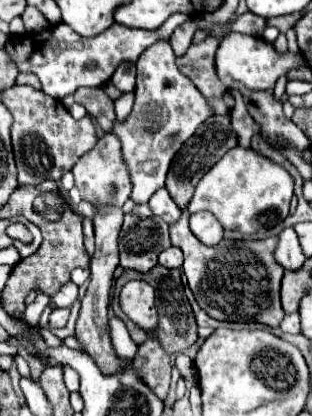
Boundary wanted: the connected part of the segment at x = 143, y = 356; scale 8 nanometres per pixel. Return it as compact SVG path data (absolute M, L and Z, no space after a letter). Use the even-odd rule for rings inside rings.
M149 339L139 345L139 353L133 359L133 367L141 373L141 379L149 383L159 399L167 397L171 381L171 357L157 345L155 339Z

